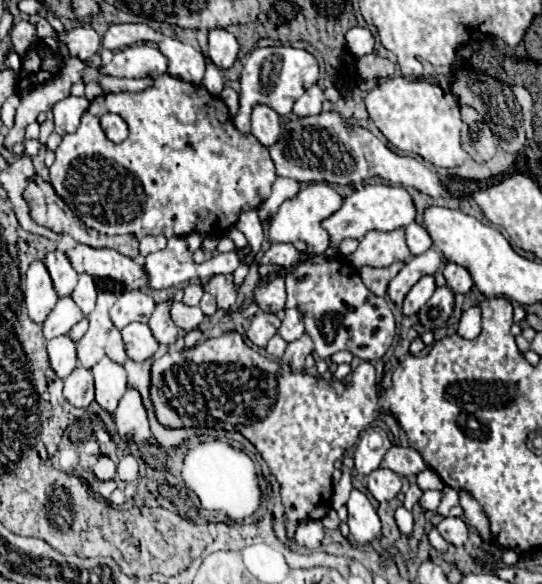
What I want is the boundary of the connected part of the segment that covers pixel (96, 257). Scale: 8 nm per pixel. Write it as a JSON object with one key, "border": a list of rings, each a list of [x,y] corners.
{"border":[[[76,244],[66,250],[66,256],[78,274],[90,274],[94,278],[112,278],[130,288],[146,288],[148,280],[142,270],[142,264],[122,256],[110,248],[90,248],[86,244]]]}

